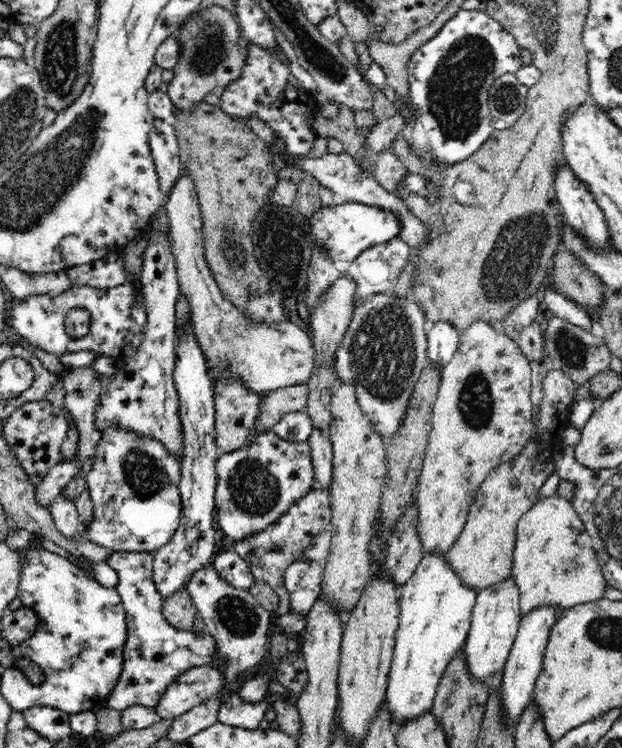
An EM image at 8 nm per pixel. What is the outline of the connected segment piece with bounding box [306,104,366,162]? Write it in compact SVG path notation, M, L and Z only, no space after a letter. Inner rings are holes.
M338 106L340 112L333 119L324 118L321 112L306 114L306 121L310 125L310 131L314 131L319 137L334 137L340 140L346 153L356 162L366 156L366 150L362 150L362 137L356 132L354 111L348 106Z

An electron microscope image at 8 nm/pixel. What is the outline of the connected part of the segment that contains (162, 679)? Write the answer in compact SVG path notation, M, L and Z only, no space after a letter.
M114 551L105 558L105 563L111 566L118 575L118 586L115 590L121 596L123 607L127 616L127 639L125 642L124 666L120 678L111 694L107 696L106 705L108 708L120 711L127 706L140 705L154 707L158 704L159 698L165 694L170 683L174 683L185 670L192 667L218 667L218 652L211 637L211 633L204 630L201 635L196 635L191 629L180 629L170 624L162 612L162 596L156 589L153 578L153 555L149 552L126 552Z

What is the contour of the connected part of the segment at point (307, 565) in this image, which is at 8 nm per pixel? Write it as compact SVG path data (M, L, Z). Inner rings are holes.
M302 559L284 570L284 585L289 594L289 607L299 618L306 618L321 594L323 566L316 561Z

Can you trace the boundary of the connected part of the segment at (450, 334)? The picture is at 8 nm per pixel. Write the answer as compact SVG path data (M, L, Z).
M443 321L428 326L427 329L428 362L437 362L441 372L457 352L460 332L454 328L454 324Z

